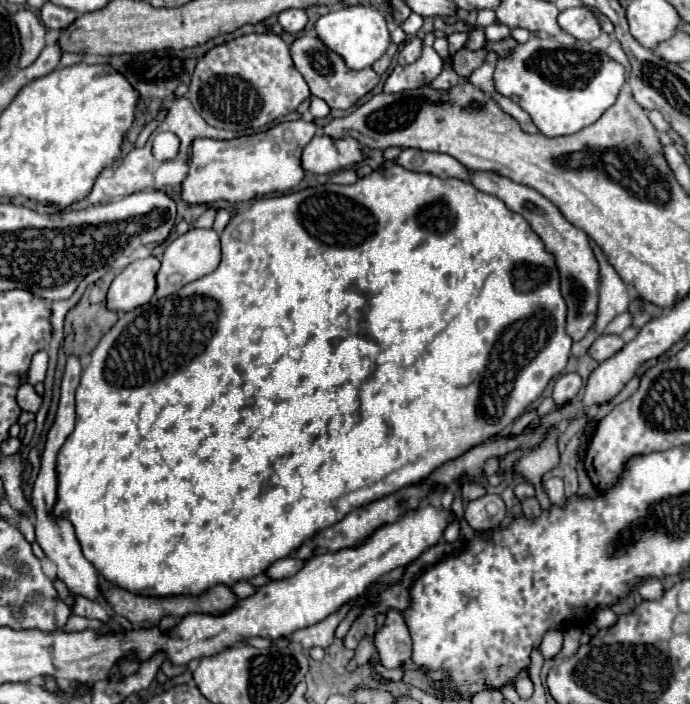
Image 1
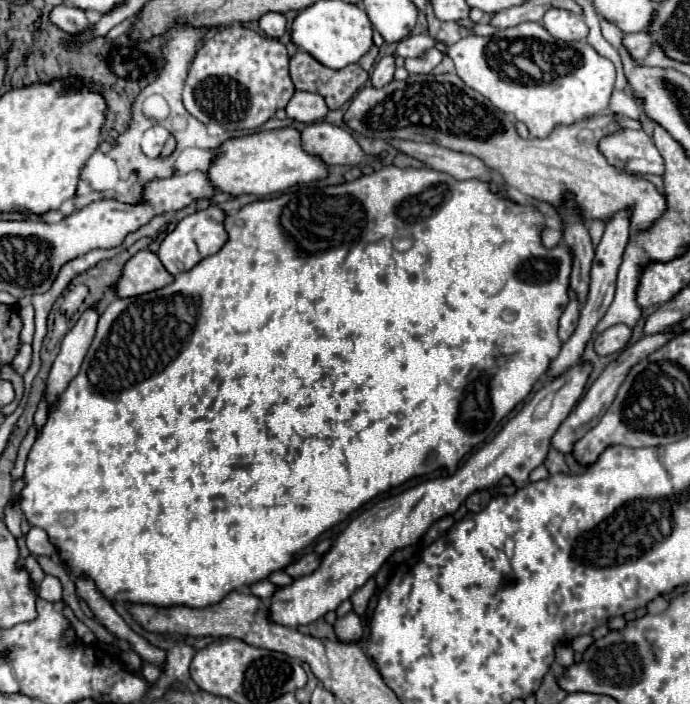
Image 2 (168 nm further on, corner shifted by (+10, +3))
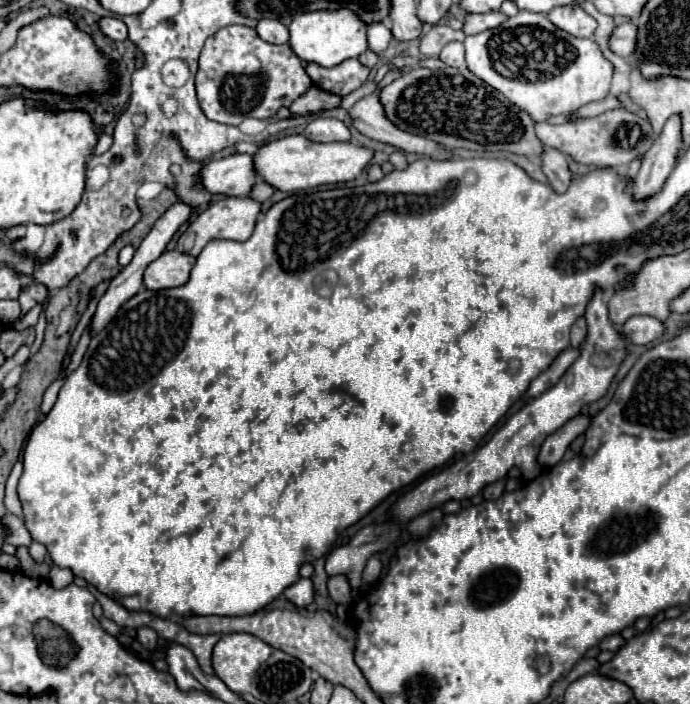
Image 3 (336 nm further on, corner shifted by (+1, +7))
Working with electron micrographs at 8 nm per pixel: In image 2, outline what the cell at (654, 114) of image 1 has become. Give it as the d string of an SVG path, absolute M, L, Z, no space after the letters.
M614 91L612 93L612 97L610 97L610 111L616 113L616 115L632 117L632 119L638 119L638 115L640 115L640 109L634 103L634 99L628 97L624 91Z

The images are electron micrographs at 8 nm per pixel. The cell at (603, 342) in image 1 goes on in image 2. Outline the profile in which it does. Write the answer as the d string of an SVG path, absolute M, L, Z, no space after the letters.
M612 325L594 341L594 349L598 355L610 355L622 351L632 337L632 327L628 325Z

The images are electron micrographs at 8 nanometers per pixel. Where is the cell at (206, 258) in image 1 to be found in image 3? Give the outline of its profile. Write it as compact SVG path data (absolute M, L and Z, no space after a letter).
M223 197L209 205L203 213L197 215L197 219L187 227L187 231L177 241L177 251L197 257L201 249L213 241L213 239L231 239L231 241L247 241L253 233L257 213L261 211L261 203L249 199L249 197Z

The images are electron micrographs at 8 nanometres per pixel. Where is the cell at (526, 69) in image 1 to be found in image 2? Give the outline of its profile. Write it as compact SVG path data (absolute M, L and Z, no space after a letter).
M532 21L520 23L516 27L508 27L508 29L498 29L494 35L488 35L488 37L468 35L454 45L445 45L436 39L435 47L454 61L456 75L468 87L482 93L498 109L502 109L504 113L510 113L516 121L522 121L528 127L532 137L548 137L554 125L558 123L572 125L584 117L592 117L606 111L612 89L614 89L612 61L602 57L586 41L564 43L560 39L554 39L540 23L532 23Z

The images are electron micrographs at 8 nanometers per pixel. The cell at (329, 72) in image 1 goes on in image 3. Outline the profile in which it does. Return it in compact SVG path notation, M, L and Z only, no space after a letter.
M359 59L343 61L341 65L331 69L321 67L317 63L307 63L305 71L315 87L335 93L339 97L347 97L351 91L359 89L369 77L369 67L365 67Z

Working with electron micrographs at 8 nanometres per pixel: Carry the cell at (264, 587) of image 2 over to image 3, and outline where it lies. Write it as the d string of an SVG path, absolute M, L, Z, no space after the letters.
M299 579L293 585L289 585L283 591L283 595L297 607L307 607L313 601L313 583L311 579Z

